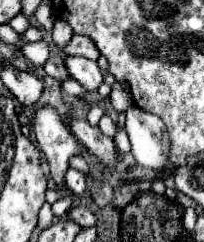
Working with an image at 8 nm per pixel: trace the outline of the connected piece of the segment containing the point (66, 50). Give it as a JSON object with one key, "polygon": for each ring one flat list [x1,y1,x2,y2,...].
{"polygon":[[75,34,71,38,71,42,61,48,61,52,65,56,83,56,83,58,89,58,89,60,97,60,99,58,99,50,93,44,93,40,87,38,87,36,81,36,81,34]]}

